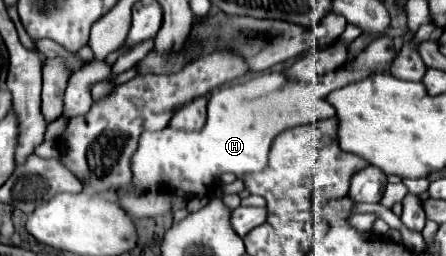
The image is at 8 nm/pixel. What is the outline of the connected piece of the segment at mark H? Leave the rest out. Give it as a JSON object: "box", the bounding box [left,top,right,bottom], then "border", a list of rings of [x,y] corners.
{"box":[133,36,395,196],"border":[[[379,36],[361,52],[355,62],[335,72],[319,76],[311,84],[287,80],[281,72],[269,72],[255,76],[247,82],[225,86],[211,92],[207,104],[207,124],[199,132],[183,132],[165,128],[161,132],[143,132],[139,148],[133,156],[133,186],[141,192],[149,192],[159,182],[167,184],[177,196],[205,196],[219,174],[231,172],[235,176],[257,172],[267,166],[267,154],[273,138],[293,126],[313,124],[317,120],[333,118],[335,108],[327,104],[325,96],[335,88],[349,82],[357,82],[375,72],[387,72],[395,58],[395,48],[389,36]]]}

